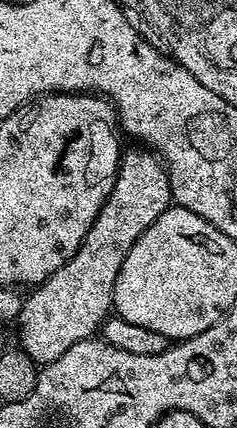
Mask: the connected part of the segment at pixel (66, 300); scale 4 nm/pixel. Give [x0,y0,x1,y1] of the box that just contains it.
[16,148,172,364]

